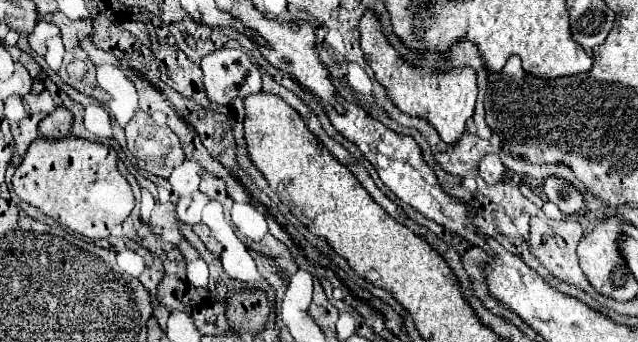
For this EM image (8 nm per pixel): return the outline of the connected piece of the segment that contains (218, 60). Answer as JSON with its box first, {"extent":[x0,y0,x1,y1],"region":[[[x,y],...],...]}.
{"extent":[201,47,261,105],"region":[[[221,47],[201,59],[203,85],[207,99],[217,105],[227,105],[231,99],[259,93],[261,71],[239,49]]]}

